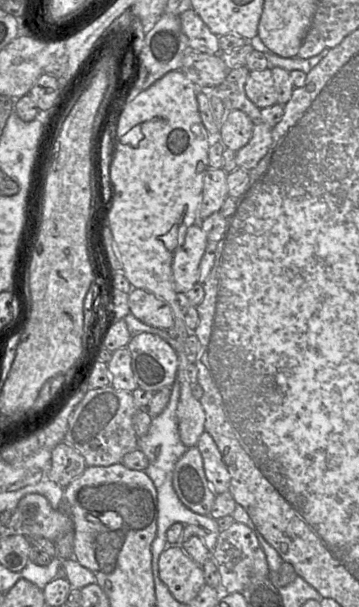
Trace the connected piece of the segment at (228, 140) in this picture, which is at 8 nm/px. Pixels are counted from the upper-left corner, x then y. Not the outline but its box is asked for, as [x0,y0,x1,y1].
[217,110,255,151]

